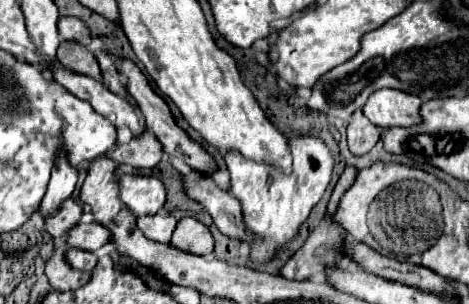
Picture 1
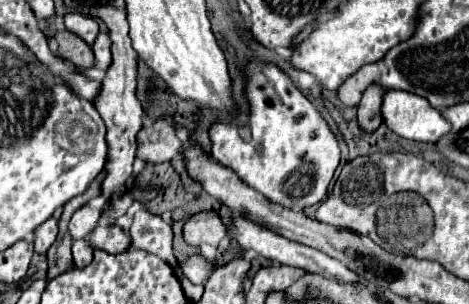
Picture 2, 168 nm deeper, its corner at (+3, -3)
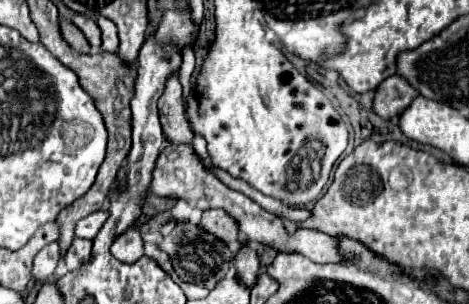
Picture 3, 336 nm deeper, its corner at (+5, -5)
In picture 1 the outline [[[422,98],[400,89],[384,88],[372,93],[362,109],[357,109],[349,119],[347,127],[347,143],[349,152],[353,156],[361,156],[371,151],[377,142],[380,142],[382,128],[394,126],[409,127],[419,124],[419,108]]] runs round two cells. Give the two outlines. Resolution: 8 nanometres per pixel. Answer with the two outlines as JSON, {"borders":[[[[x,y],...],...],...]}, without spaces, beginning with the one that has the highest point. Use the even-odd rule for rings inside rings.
{"borders":[[[[384,88],[372,93],[362,107],[363,115],[376,127],[409,127],[419,124],[422,98],[400,89]]],[[[357,109],[348,121],[347,143],[353,156],[361,156],[371,151],[380,142],[381,128],[376,127],[363,115],[362,109]]]]}

